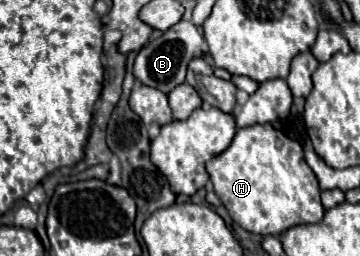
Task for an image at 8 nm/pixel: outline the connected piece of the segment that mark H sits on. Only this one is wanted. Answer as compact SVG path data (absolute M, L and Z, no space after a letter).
M256 123L238 129L230 147L210 159L206 169L230 217L250 233L280 235L294 225L318 223L324 217L318 179L306 165L302 145L290 123Z

